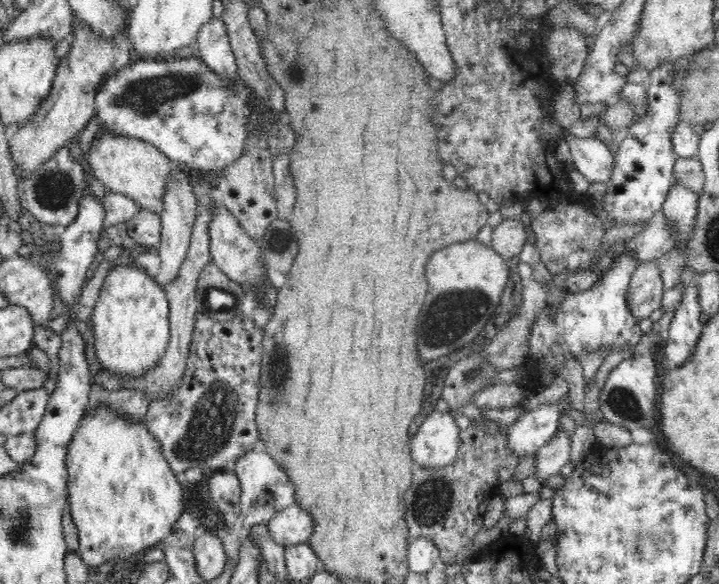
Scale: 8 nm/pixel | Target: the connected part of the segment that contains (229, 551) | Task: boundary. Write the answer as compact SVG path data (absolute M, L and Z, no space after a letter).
M262 447L246 452L232 465L240 481L241 512L236 521L229 526L228 536L223 540L223 545L226 558L232 559L232 563L236 566L241 546L249 538L250 529L263 523L267 524L278 512L294 505L295 498L294 485L286 475L286 471L282 470Z

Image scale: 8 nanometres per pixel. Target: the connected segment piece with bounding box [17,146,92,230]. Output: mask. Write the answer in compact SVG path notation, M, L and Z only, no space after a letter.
M71 146L58 149L54 156L43 162L30 178L20 176L17 187L19 203L29 210L44 226L54 226L59 230L70 226L78 214L78 202L84 192L91 192L82 165L70 158Z

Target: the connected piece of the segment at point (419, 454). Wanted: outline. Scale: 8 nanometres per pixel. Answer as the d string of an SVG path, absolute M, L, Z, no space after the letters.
M434 411L419 427L409 446L420 467L440 468L457 458L460 431L452 412Z

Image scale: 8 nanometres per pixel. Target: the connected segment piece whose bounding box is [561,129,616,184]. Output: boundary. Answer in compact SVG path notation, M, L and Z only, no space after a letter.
M564 132L561 135L569 145L573 166L592 183L608 183L612 179L612 166L616 164L611 147L595 136L578 138Z

